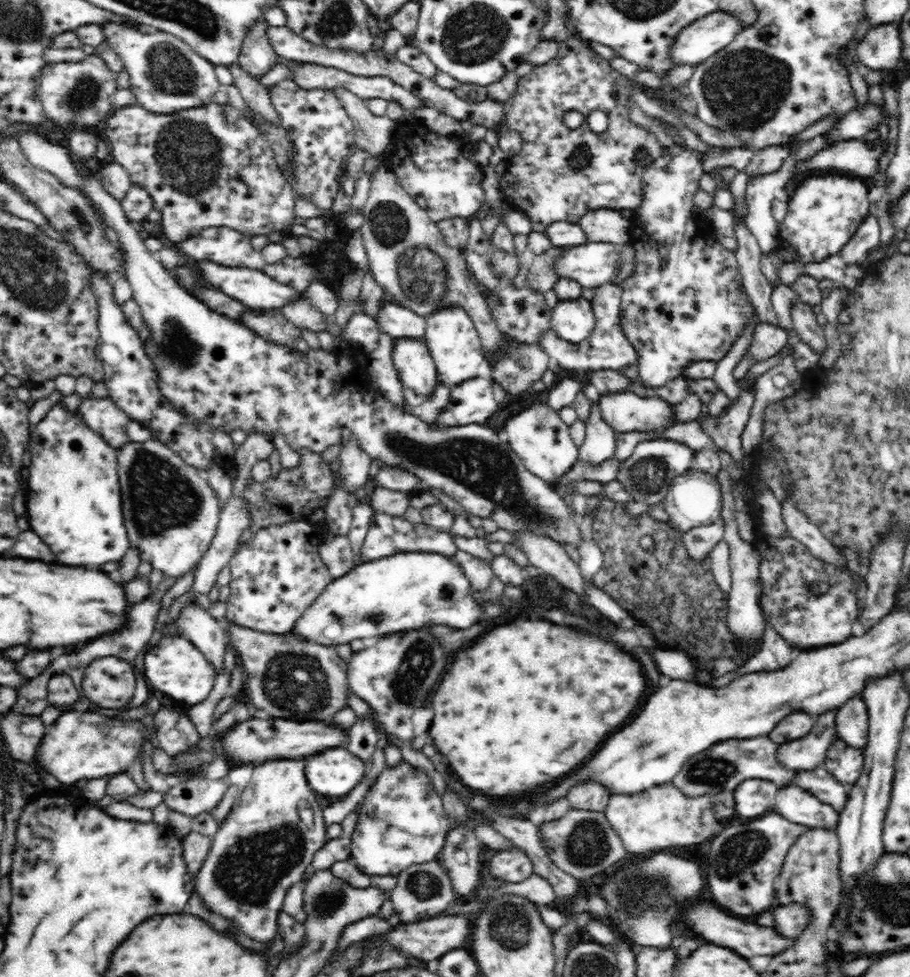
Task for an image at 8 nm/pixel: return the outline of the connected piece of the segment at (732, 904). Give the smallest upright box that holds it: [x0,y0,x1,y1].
[708,812,807,916]

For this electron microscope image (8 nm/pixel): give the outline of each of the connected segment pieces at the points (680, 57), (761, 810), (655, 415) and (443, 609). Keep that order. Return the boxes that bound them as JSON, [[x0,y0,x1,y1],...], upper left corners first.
[[672,10,744,65],[732,778,778,818],[598,391,676,437],[291,551,483,646]]

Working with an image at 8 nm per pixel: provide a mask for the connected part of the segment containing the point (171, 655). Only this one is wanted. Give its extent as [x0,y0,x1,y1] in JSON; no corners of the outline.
[144,634,217,706]

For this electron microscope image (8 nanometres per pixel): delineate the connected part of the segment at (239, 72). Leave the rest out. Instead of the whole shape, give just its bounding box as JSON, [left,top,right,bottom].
[229,65,280,125]

